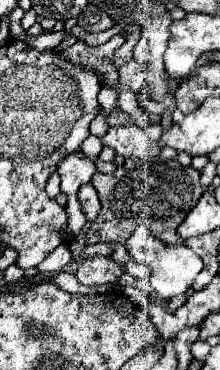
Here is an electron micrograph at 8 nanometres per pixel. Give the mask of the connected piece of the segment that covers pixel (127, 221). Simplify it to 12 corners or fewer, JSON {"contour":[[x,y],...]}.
{"contour":[[127,159],[95,173],[101,211],[87,243],[127,237],[145,223],[169,245],[203,193],[177,161]]}

